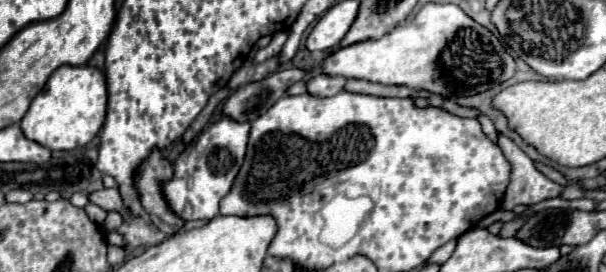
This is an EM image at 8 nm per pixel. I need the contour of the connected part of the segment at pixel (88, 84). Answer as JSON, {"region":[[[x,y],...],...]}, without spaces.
{"region":[[[91,65],[59,67],[43,91],[31,101],[29,111],[21,119],[21,129],[27,139],[51,149],[51,151],[71,151],[75,147],[87,145],[105,123],[107,107],[107,83],[105,75]]]}

